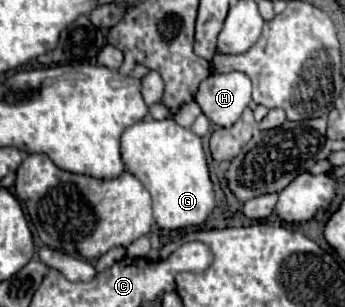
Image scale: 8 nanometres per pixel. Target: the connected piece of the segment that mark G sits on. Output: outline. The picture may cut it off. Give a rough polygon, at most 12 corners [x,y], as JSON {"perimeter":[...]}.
{"perimeter":[[146,118],[122,160],[150,192],[154,220],[178,230],[216,208],[200,136]]}

